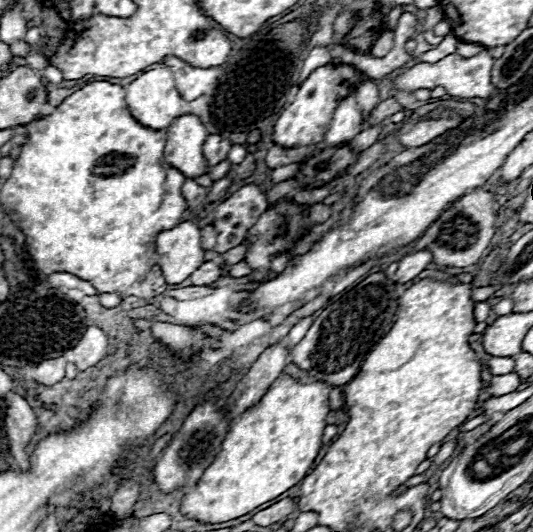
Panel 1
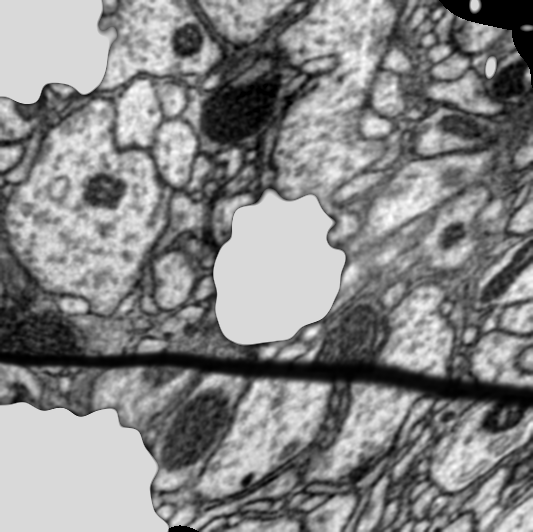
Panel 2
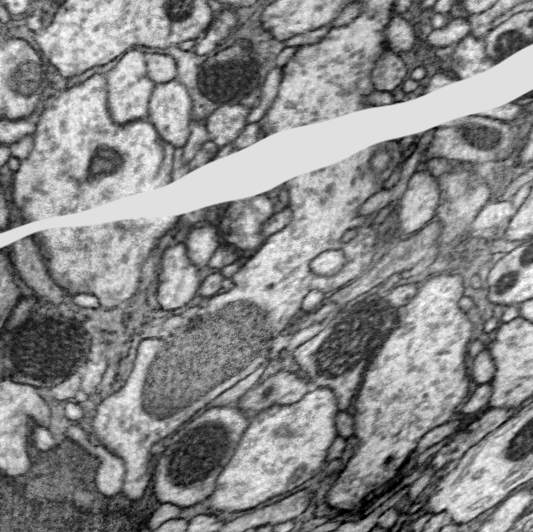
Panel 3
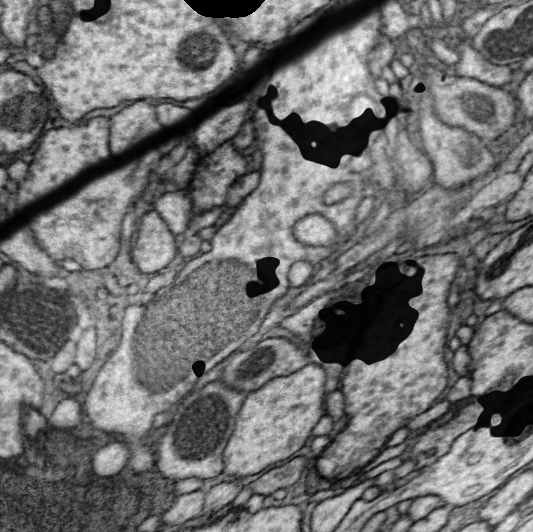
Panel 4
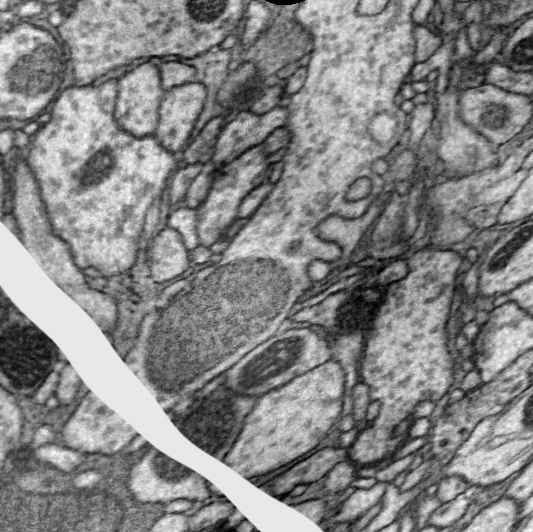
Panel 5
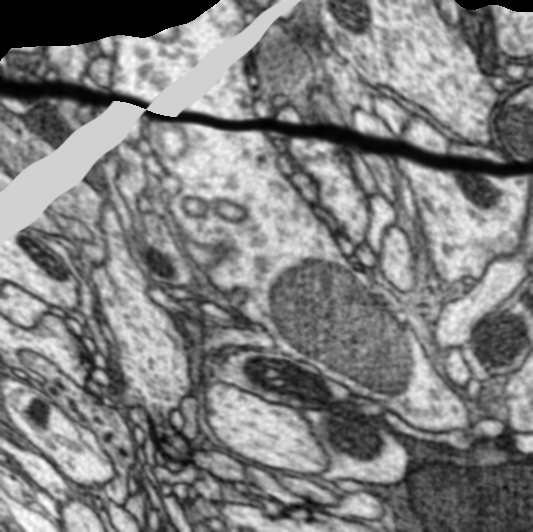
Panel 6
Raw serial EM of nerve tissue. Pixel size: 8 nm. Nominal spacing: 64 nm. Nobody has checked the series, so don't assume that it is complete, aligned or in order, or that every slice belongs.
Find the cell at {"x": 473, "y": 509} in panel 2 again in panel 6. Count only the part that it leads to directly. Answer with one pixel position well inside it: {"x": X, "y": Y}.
{"x": 40, "y": 470}

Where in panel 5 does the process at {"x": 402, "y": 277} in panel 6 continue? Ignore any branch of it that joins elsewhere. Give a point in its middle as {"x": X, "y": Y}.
{"x": 171, "y": 257}

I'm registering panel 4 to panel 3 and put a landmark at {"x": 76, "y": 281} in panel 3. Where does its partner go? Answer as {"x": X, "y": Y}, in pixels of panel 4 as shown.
{"x": 57, "y": 249}

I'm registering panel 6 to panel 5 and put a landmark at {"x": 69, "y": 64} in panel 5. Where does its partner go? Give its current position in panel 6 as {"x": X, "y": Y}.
{"x": 492, "y": 128}

